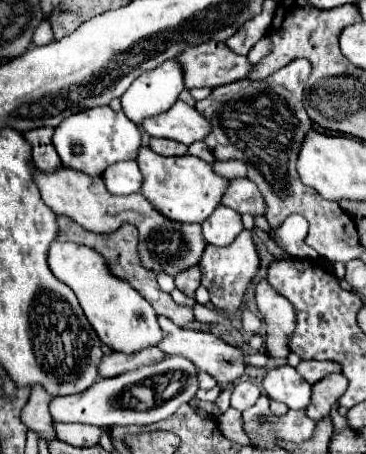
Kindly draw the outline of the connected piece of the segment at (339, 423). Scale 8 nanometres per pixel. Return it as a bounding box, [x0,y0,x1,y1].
[330,404,348,434]

